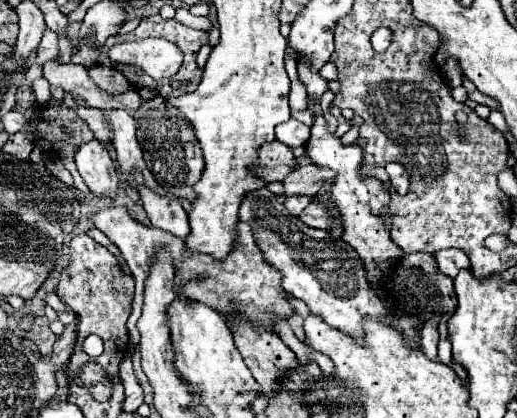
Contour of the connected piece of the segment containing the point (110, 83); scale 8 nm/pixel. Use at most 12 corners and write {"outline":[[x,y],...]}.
{"outline":[[105,66],[89,70],[91,80],[107,94],[131,90],[121,72]]}

